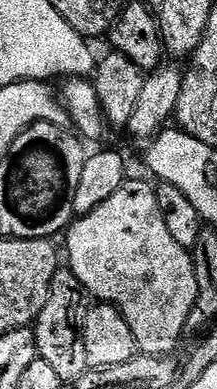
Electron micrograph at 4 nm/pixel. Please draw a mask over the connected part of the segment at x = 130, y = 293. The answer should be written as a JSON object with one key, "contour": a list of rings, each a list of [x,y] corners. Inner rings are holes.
{"contour":[[[128,193],[111,195],[107,203],[70,224],[69,242],[65,245],[69,252],[67,265],[90,298],[116,305],[123,319],[127,319],[127,327],[131,327],[142,354],[163,357],[172,354],[177,340],[186,336],[187,319],[191,307],[195,307],[199,283],[195,283],[192,252],[180,246],[174,236],[165,233],[163,241],[129,241],[148,235],[145,212],[151,205],[145,202],[143,194]]]}

